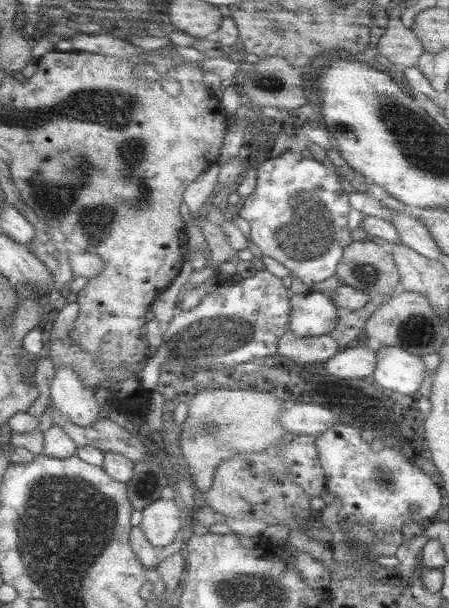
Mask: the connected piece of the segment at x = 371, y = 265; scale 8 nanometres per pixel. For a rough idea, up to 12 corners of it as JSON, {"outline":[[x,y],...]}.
{"outline":[[372,240],[344,248],[334,274],[344,286],[392,296],[392,254]]}

